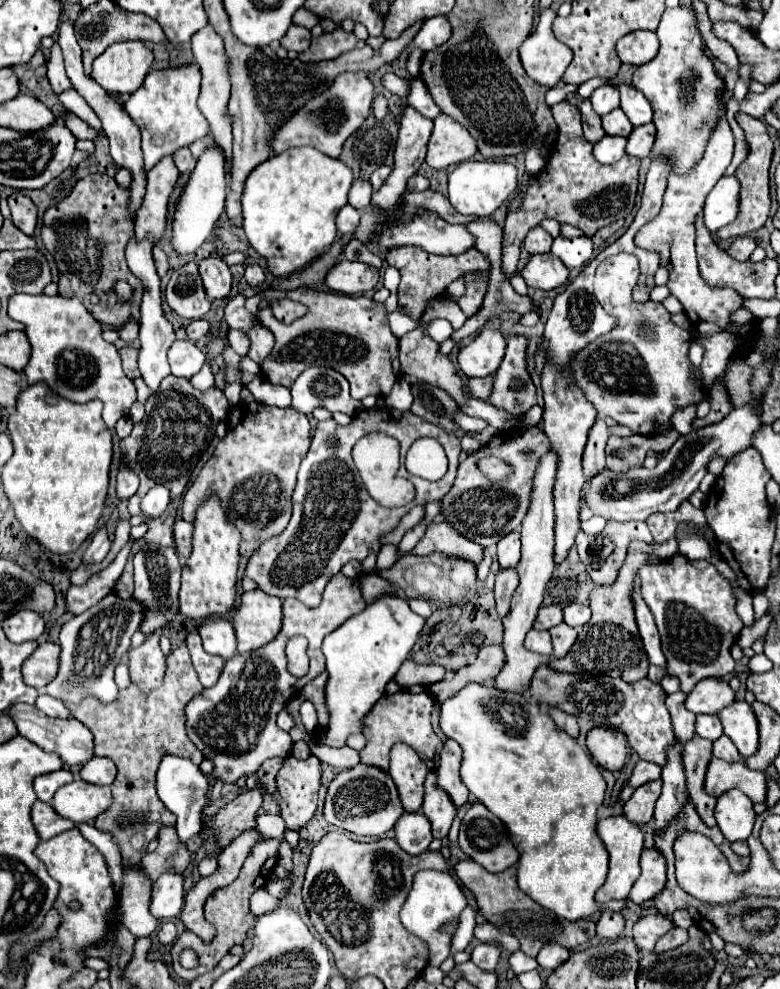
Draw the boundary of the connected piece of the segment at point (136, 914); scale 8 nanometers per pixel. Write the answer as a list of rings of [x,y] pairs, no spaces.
[[[122,865],[122,923],[136,937],[150,937],[158,929],[158,919],[150,915],[152,879],[142,873],[140,865]]]

